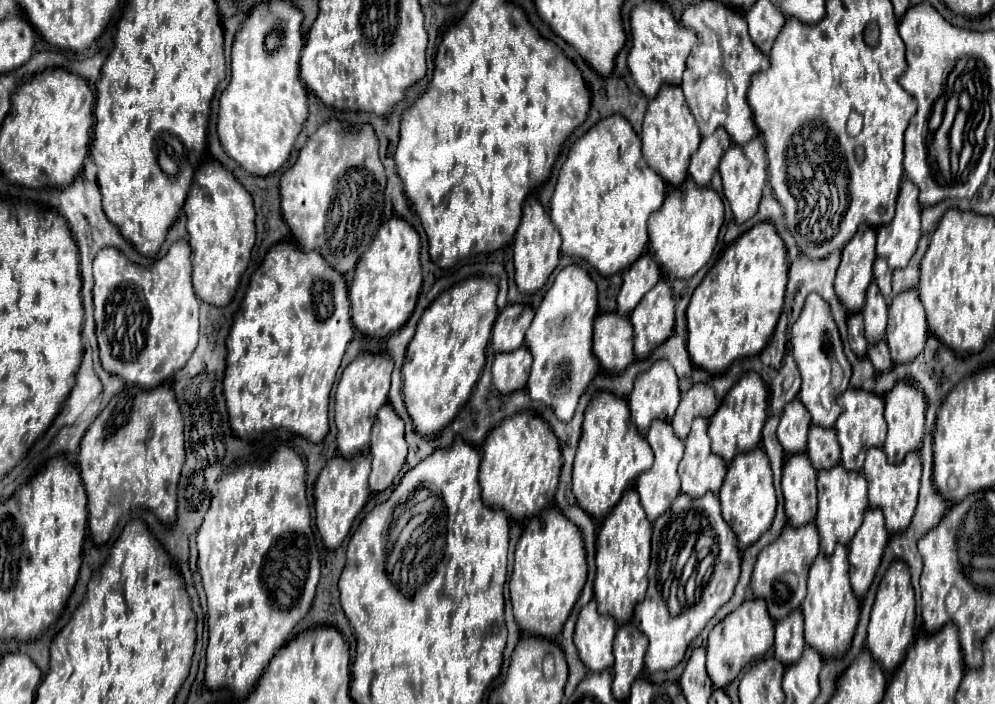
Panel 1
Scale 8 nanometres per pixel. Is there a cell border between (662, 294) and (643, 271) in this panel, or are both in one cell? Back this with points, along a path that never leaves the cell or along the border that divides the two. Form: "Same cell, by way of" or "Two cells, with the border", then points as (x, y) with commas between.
Two cells, with the border (629, 317), (635, 311), (640, 300), (664, 276)

